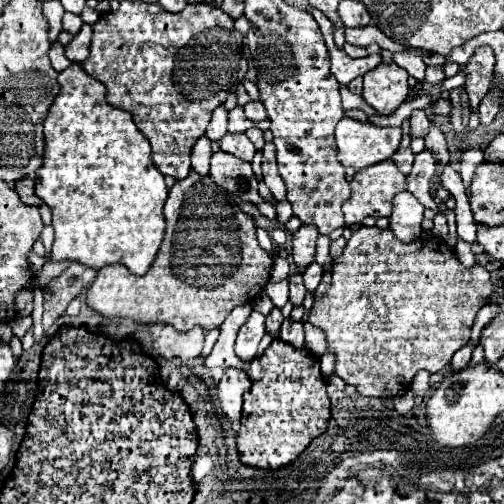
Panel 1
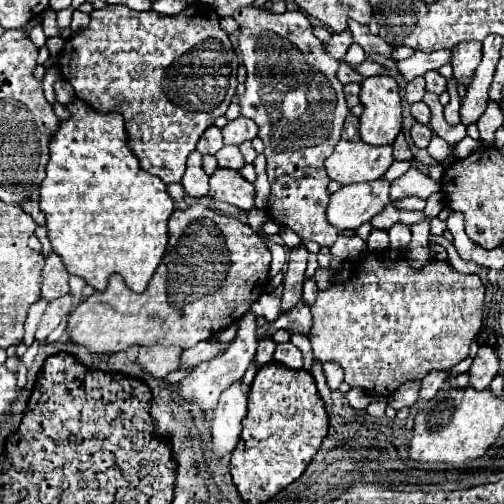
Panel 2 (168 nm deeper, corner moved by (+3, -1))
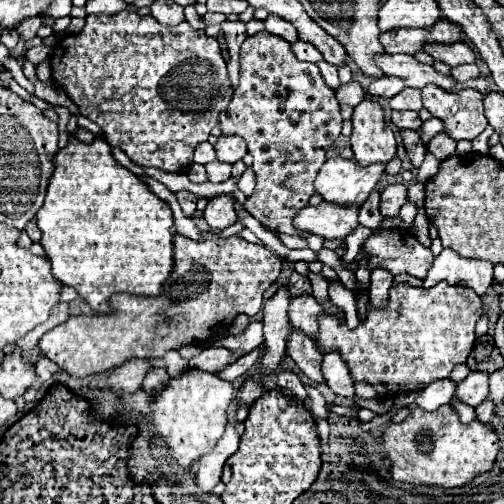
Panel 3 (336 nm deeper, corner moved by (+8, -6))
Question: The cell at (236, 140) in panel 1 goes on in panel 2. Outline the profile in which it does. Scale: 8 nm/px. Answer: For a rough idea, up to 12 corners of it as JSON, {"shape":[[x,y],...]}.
{"shape":[[237,145],[215,153],[221,169],[239,171],[245,165]]}

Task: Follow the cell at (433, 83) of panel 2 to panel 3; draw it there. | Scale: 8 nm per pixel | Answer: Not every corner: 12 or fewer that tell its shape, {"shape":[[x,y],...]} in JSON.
{"shape":[[422,88],[424,108],[454,140],[474,140],[488,126],[474,88]]}

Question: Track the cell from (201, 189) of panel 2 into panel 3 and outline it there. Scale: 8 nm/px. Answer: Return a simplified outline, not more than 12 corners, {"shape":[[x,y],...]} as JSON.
{"shape":[[188,190],[176,192],[182,212],[192,216],[198,196]]}

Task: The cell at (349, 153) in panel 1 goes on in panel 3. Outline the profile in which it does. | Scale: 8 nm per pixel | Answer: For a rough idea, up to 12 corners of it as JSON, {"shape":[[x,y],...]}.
{"shape":[[328,158],[316,192],[334,204],[364,204],[384,164]]}

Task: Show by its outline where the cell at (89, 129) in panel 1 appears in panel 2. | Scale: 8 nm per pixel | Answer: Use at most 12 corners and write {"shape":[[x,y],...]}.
{"shape":[[75,99],[39,205],[69,273],[147,289],[175,211]]}

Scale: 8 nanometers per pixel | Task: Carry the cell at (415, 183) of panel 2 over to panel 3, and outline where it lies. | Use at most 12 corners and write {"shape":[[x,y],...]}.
{"shape":[[402,182],[382,192],[382,216],[396,216],[408,202],[408,188]]}

